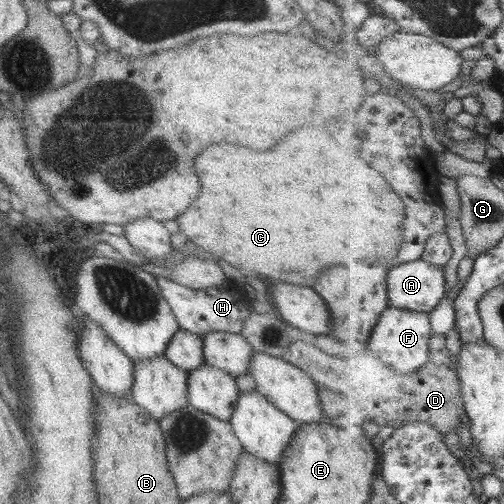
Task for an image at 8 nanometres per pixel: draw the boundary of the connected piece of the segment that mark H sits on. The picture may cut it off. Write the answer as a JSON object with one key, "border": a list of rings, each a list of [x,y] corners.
{"border":[[[156,277],[161,296],[167,301],[175,321],[181,330],[202,337],[207,332],[223,331],[240,334],[243,322],[251,315],[249,300],[244,292],[230,279],[210,287],[209,290],[193,290],[163,277]]]}

